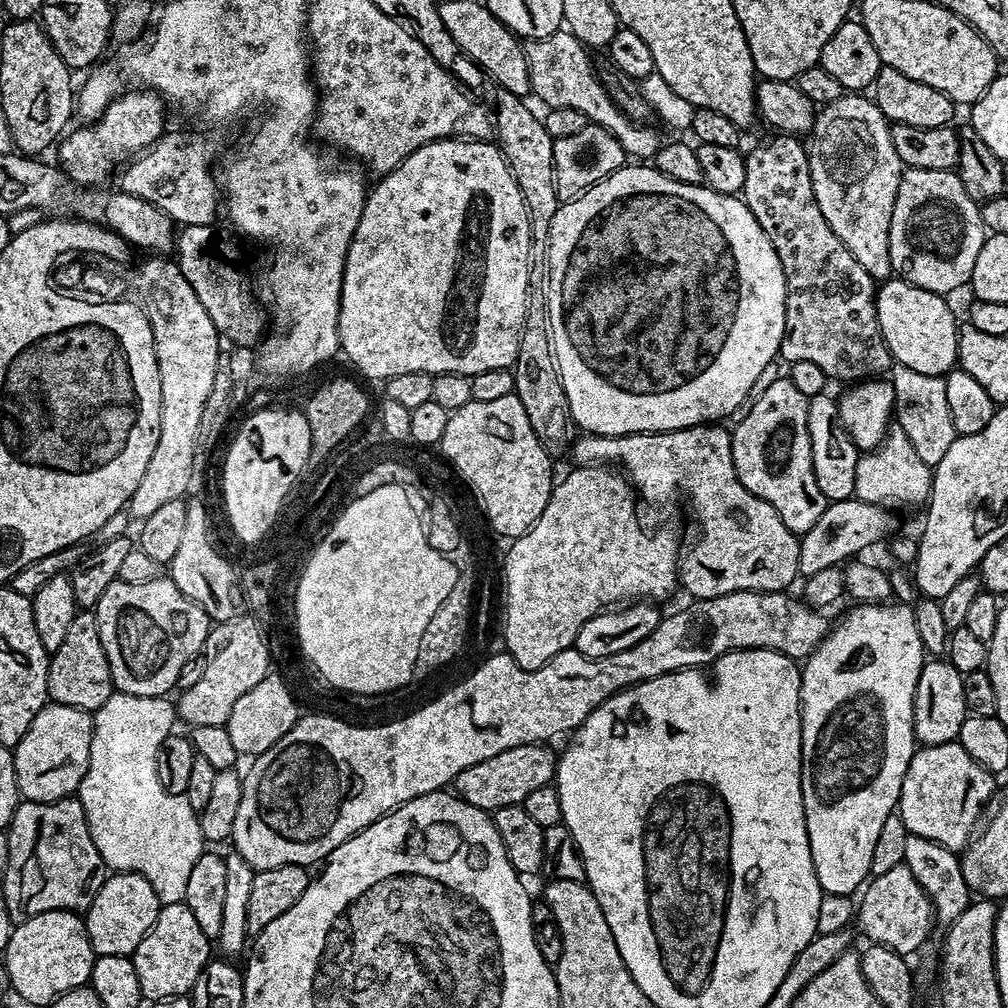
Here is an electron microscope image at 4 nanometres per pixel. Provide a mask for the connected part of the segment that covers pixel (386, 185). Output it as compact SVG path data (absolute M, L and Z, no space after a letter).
M435 140L414 150L414 154L407 156L395 170L375 182L376 189L373 187L364 201L362 218L358 218L358 230L354 230L350 250L346 254L338 320L343 355L348 355L349 362L362 375L377 382L394 378L394 374L453 372L474 377L499 368L511 369L520 349L524 317L528 315L528 259L532 249L532 231L528 208L518 190L518 182L499 147L483 140Z

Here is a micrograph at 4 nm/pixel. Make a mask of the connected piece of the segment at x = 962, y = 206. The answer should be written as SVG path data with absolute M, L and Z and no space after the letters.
M910 168L901 171L900 185L898 186L898 194L894 198L894 214L890 218L890 262L892 263L892 271L897 277L906 282L910 282L914 286L918 286L922 290L930 290L931 292L939 292L941 294L949 294L955 288L960 288L969 283L974 270L974 261L978 259L978 250L982 250L986 229L982 218L980 217L980 204L970 198L970 194L966 194L966 186L962 186L959 175L955 171L947 172L946 170L918 170Z

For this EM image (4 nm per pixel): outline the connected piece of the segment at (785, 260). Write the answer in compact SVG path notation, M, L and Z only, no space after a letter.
M772 134L769 140L762 141L752 153L749 151L745 155L744 161L746 162L746 182L742 193L743 202L750 210L750 214L754 214L754 218L758 218L758 226L762 226L766 238L770 238L786 278L788 293L786 294L784 333L782 334L782 342L778 353L779 359L781 361L784 359L789 365L794 362L814 362L814 366L819 366L827 374L829 381L832 382L836 382L836 380L859 382L883 377L892 368L894 361L886 342L882 338L882 330L878 326L878 318L876 317L877 285L874 283L872 276L866 274L866 270L862 270L862 266L855 260L854 254L850 254L850 250L846 250L846 246L842 246L842 238L838 238L838 234L834 234L834 230L830 230L830 222L826 222L826 218L822 214L822 210L818 206L818 198L814 194L814 182L810 178L810 162L808 161L808 149L805 141L798 136Z

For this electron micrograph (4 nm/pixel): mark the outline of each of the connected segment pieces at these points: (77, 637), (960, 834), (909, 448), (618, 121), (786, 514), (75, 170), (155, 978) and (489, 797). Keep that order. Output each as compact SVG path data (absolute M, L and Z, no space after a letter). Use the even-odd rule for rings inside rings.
M80 610L77 611L74 622L70 622L70 631L67 632L62 646L51 653L48 662L48 698L51 703L61 704L62 706L74 706L78 710L89 714L95 714L110 698L114 691L112 675L110 674L110 662L106 658L106 650L102 650L102 638L98 634L98 618L95 611Z
M959 742L917 747L902 778L898 805L898 815L908 835L938 842L938 846L946 846L957 854L963 852L974 835L980 807L997 795L998 787L992 780L993 773L978 766Z
M894 422L889 425L888 433L879 447L861 455L854 474L853 497L892 508L921 505L929 498L932 475L931 467L922 462L902 426Z
M561 30L550 34L546 38L529 40L524 53L526 54L526 62L530 66L530 86L532 87L531 95L533 97L537 96L549 109L566 107L569 110L578 110L579 113L586 116L588 123L597 124L606 130L610 130L610 134L614 134L614 138L618 138L625 154L629 157L637 156L640 159L637 161L648 162L655 157L656 151L662 143L662 137L654 129L648 128L647 123L633 121L615 104L611 94L604 88L601 73L598 68L592 65L592 60L588 57L591 56L589 49L585 48L582 42L578 42L578 38L574 38L574 34Z
M791 378L772 380L766 384L759 389L760 397L758 392L747 405L748 413L737 422L736 428L731 429L734 470L750 494L770 502L789 530L803 534L814 526L814 522L818 522L818 518L822 518L830 503L822 490L818 490L818 482L814 478L808 429L809 397L794 386Z
M128 90L112 100L110 106L96 120L85 123L77 132L69 131L59 141L59 167L76 186L100 186L116 164L121 164L151 148L165 135L164 107L166 101L158 92ZM136 91L136 92L132 92Z
M182 902L165 904L160 909L154 926L138 942L131 958L134 970L138 970L138 986L145 1001L169 1000L175 996L188 996L198 982L198 974L208 965L213 955L210 938L202 934L194 914Z
M523 744L502 750L502 754L494 754L494 758L478 762L478 766L466 766L466 770L462 770L454 782L455 791L460 799L470 802L470 806L485 810L523 804L526 794L538 790L538 786L553 783L558 756L548 748L551 747L544 744Z

